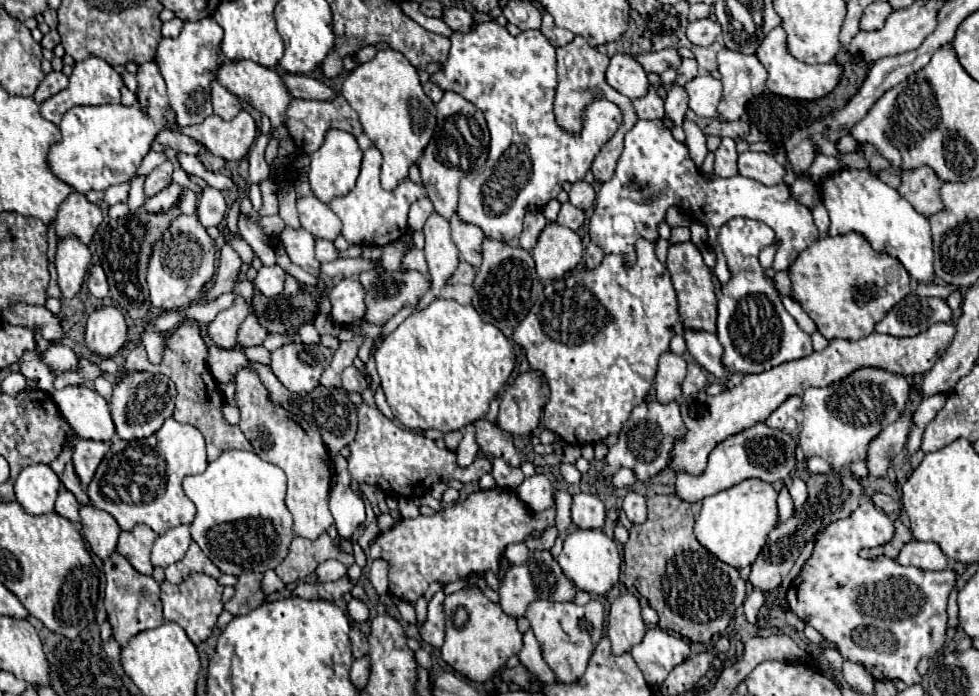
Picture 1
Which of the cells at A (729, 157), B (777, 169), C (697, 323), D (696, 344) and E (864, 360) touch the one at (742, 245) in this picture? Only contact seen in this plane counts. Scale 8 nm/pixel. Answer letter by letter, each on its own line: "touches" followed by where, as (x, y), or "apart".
A: apart
B: apart
C: touches (717, 312)
D: touches (723, 353)
E: touches (781, 364)

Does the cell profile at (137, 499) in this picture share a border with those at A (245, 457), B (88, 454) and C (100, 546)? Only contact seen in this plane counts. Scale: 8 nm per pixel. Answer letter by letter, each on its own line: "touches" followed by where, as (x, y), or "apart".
A: touches (188, 496)
B: touches (98, 465)
C: touches (108, 514)

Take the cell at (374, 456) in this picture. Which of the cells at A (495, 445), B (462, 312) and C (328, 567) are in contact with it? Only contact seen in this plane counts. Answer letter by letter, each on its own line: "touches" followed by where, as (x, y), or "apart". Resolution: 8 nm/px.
A: touches (485, 454)
B: touches (417, 431)
C: apart

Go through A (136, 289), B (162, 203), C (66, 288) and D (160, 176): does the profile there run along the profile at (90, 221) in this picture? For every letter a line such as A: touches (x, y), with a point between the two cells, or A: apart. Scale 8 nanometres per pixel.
A: touches (94, 235)
B: apart
C: touches (76, 238)
D: apart

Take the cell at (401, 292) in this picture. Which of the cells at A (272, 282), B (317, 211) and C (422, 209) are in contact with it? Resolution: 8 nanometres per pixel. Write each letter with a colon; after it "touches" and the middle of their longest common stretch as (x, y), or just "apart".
A: apart
B: apart
C: apart

